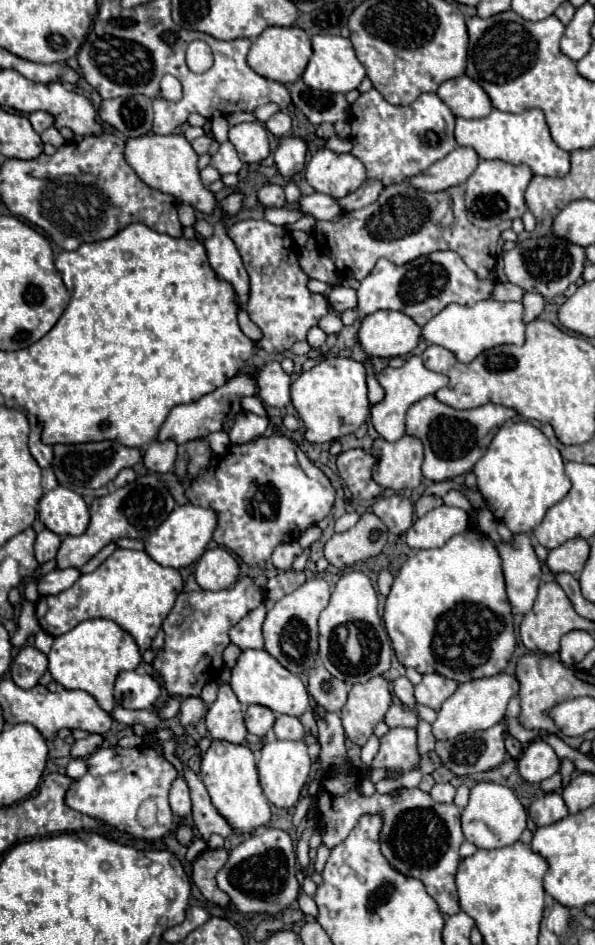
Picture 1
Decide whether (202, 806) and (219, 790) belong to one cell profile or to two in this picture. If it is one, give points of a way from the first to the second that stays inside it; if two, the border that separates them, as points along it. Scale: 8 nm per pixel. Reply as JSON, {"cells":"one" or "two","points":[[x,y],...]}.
{"cells":"two","points":[[199,774],[208,790],[212,805],[226,819],[233,832]]}

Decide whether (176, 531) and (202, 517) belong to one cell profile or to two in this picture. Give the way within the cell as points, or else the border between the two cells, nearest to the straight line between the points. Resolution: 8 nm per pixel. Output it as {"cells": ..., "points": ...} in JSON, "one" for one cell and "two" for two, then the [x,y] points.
{"cells":"one","points":[[197,530]]}

